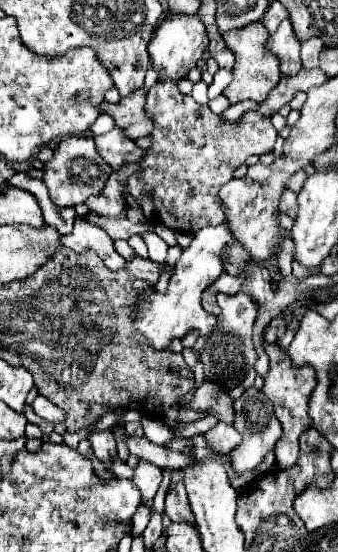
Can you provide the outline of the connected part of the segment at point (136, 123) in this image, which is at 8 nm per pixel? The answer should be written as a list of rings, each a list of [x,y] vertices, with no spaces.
[[[140,88],[134,94],[122,98],[114,106],[108,106],[108,102],[104,102],[102,108],[104,108],[104,112],[114,116],[116,124],[122,126],[126,130],[126,134],[130,134],[130,138],[138,140],[142,136],[148,136],[154,130],[154,122],[146,114],[144,106],[146,106],[146,90]]]

